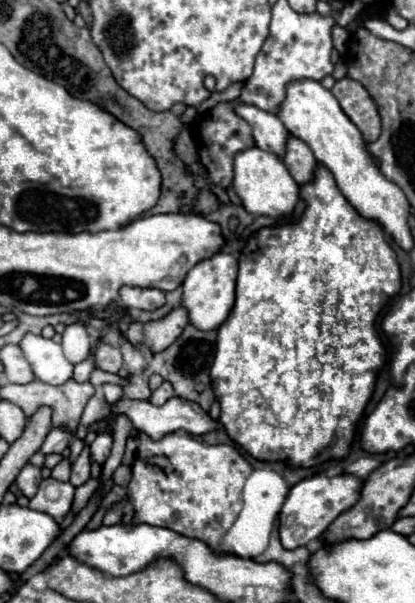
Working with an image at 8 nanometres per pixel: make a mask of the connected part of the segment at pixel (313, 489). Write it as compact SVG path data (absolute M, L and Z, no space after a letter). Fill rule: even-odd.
M340 474L340 476L312 476L300 480L296 486L290 488L288 498L280 510L280 540L284 548L298 548L306 546L308 542L320 538L324 534L324 528L340 516L340 512L346 512L356 504L360 498L360 484L364 484L362 478Z

